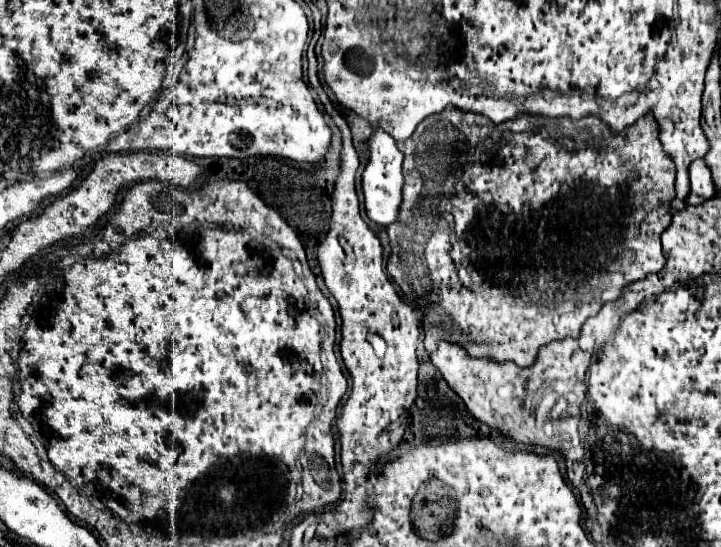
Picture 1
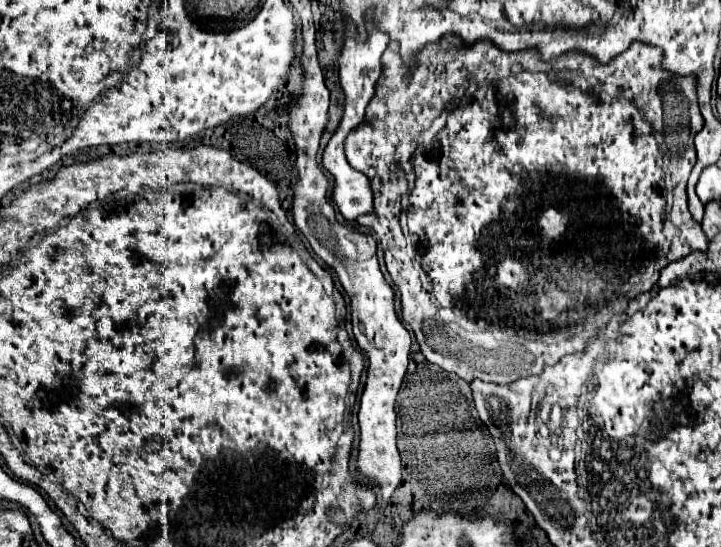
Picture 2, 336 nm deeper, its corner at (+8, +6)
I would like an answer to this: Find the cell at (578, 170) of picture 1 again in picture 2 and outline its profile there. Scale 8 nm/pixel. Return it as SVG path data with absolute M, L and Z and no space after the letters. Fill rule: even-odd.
M449 34L449 36L443 36L441 42L429 44L419 52L419 66L415 70L415 78L413 74L409 76L407 66L403 66L399 58L397 42L389 42L381 62L383 62L383 72L375 86L375 96L367 106L365 122L347 136L345 152L347 152L349 164L369 176L373 196L375 196L373 212L359 216L357 222L361 226L367 226L371 232L379 234L379 240L385 252L387 270L401 292L403 320L415 332L417 342L421 346L421 354L429 362L441 366L447 372L457 374L467 382L471 382L473 378L479 378L485 382L505 384L521 376L533 376L533 374L539 374L547 364L557 364L563 356L581 350L591 338L597 336L597 330L603 328L613 314L621 314L627 308L627 302L631 298L653 288L653 284L659 278L657 270L671 262L669 252L665 250L665 236L663 236L663 214L667 210L667 200L675 200L673 186L679 184L679 176L687 174L687 170L673 170L677 174L671 174L661 166L663 158L661 158L661 150L657 150L657 142L653 134L655 132L665 134L665 142L671 140L671 146L675 148L675 152L671 150L671 154L673 156L677 154L677 158L673 158L675 162L679 160L679 164L685 164L685 160L689 158L695 160L695 156L691 154L691 150L695 150L693 136L701 130L703 118L695 100L693 76L667 74L665 70L661 70L661 50L647 44L639 44L639 42L627 48L627 52L619 54L607 66L599 66L597 60L579 52L567 52L551 62L543 62L533 50L503 52L495 48L489 40L479 40L473 46L465 46L459 36ZM443 116L447 116L445 124L435 126L435 118L443 118ZM547 208L557 208L561 214L569 216L567 230L555 240L545 240L537 228L537 218ZM401 212L407 214L407 230L409 230L407 236L403 236L401 232L401 224L399 224ZM417 246L421 246L421 270L425 270L425 288L421 280L415 280L413 262L417 262ZM503 346L507 348L507 356L481 356L483 350L495 350Z

